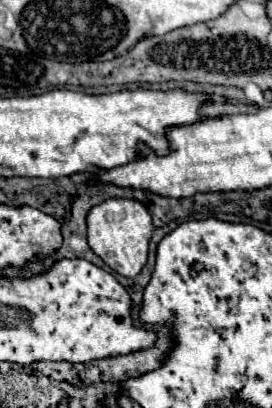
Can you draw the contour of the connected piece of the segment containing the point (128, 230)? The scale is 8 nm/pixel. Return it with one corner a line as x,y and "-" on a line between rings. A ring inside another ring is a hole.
107,199
95,205
87,213
87,227
89,227
89,247
99,255
113,271
125,277
137,277
147,261
149,239
153,231
151,215
143,203
135,199

